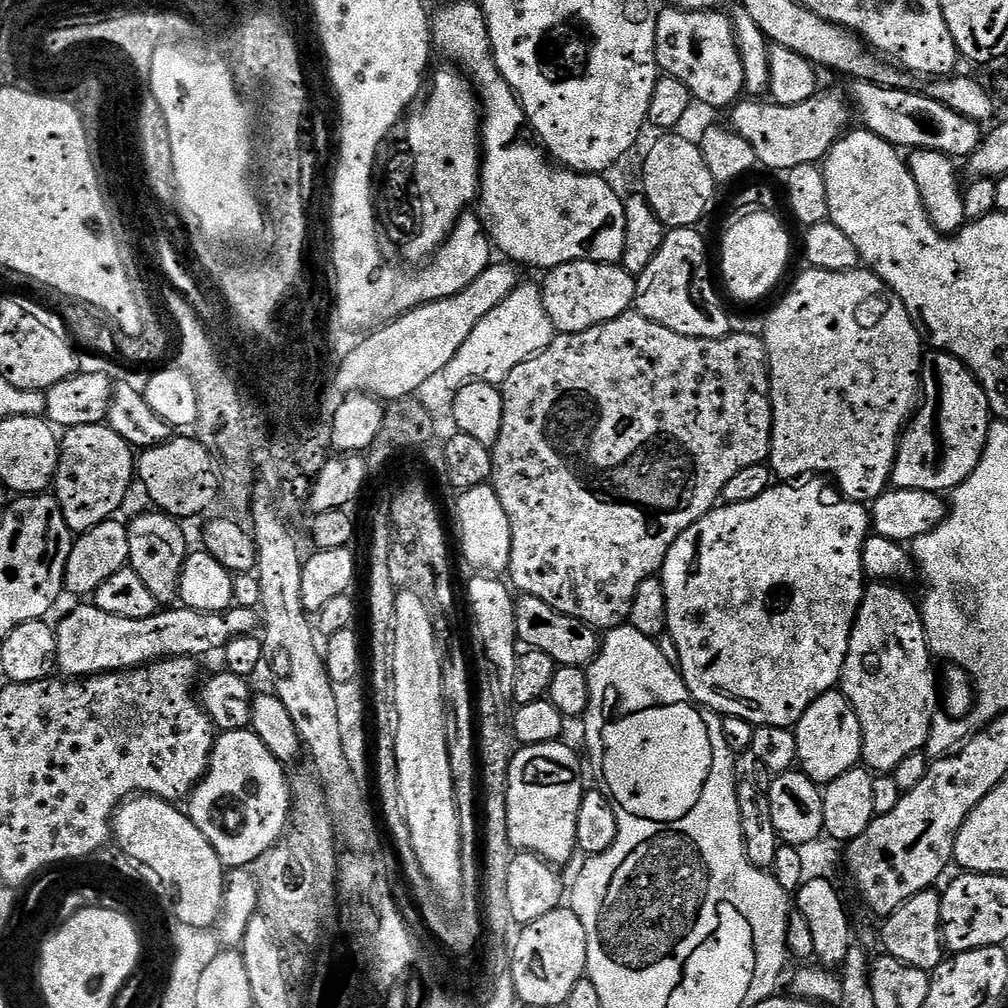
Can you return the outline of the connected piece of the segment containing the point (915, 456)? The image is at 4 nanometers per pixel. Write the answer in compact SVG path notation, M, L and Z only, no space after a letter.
M937 351L935 355L936 372L940 375L940 392L936 388L923 389L922 403L900 437L900 449L896 452L891 483L897 488L948 494L962 482L966 482L970 474L974 474L984 448L988 445L988 431L994 423L994 417L984 387L976 380L976 375L951 352Z

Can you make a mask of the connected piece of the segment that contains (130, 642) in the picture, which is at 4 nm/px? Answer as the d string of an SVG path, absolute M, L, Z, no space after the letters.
M84 602L56 626L57 669L65 677L83 678L104 672L128 671L174 656L201 658L210 652L221 651L239 636L253 635L261 624L262 616L256 608L241 605L233 606L225 613L178 606L157 611L150 618L130 619L108 614L95 604Z

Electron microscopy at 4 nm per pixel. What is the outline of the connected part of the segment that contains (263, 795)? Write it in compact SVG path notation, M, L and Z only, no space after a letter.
M251 730L238 732L221 731L216 737L216 745L212 748L212 761L208 764L208 773L196 785L190 797L190 815L192 821L202 830L202 834L214 846L218 858L225 869L248 868L260 857L267 857L281 842L289 826L292 814L292 789L290 776L284 773L285 765Z

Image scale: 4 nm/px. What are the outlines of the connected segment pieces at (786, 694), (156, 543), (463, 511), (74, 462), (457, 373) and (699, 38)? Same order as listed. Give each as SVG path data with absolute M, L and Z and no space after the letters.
M780 482L768 488L766 494L750 498L750 502L717 506L685 530L676 539L674 546L670 546L670 554L666 554L662 569L668 615L666 632L669 637L672 635L672 640L676 643L676 652L680 655L680 674L692 699L721 717L746 718L746 722L753 726L765 724L792 728L814 701L822 694L833 691L840 683L850 646L850 634L866 587L864 544L870 535L870 512L861 501L842 498L835 487L832 489L824 484L808 483L812 482Z
M147 510L133 517L129 523L129 565L142 578L142 582L146 582L157 603L162 606L177 601L180 575L183 572L185 558L190 551L190 545L187 544L186 536L179 524L181 523L175 517L159 510Z
M486 483L463 489L457 496L460 497L456 500L456 532L460 535L461 554L476 567L474 569L481 573L507 573L508 564L512 561L512 527L510 526L508 511L504 509L500 501L500 495L492 488L491 483Z
M107 423L67 429L60 441L60 465L56 471L54 495L72 532L83 534L102 521L113 519L121 511L123 499L137 472L138 460L132 445Z
M521 282L501 304L486 314L486 318L482 318L482 322L474 328L474 334L470 334L470 338L462 344L462 350L450 358L443 370L442 380L452 390L472 380L503 385L514 366L549 348L557 335L556 327L550 322L550 314L546 314L541 285Z
M661 7L656 27L656 63L661 73L678 78L678 82L686 82L693 97L712 108L727 109L745 95L744 60L740 56L740 45L731 19L723 11L686 12L683 8Z

